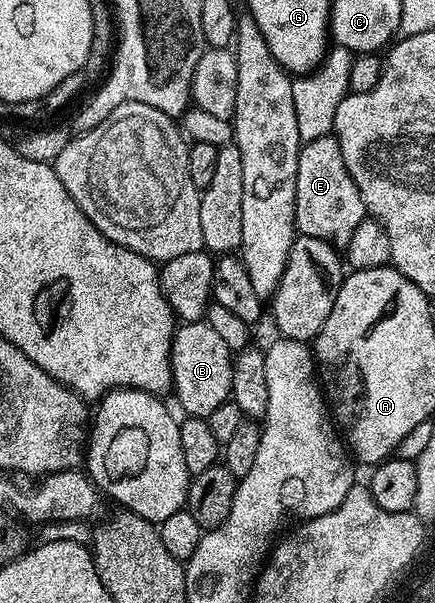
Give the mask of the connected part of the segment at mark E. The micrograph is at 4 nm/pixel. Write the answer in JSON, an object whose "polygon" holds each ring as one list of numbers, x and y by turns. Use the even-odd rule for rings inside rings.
{"polygon":[[332,135,305,142,296,167,296,229,301,236,324,239,329,245,344,247,352,231,367,220,368,214,360,191,344,167,338,141]]}

